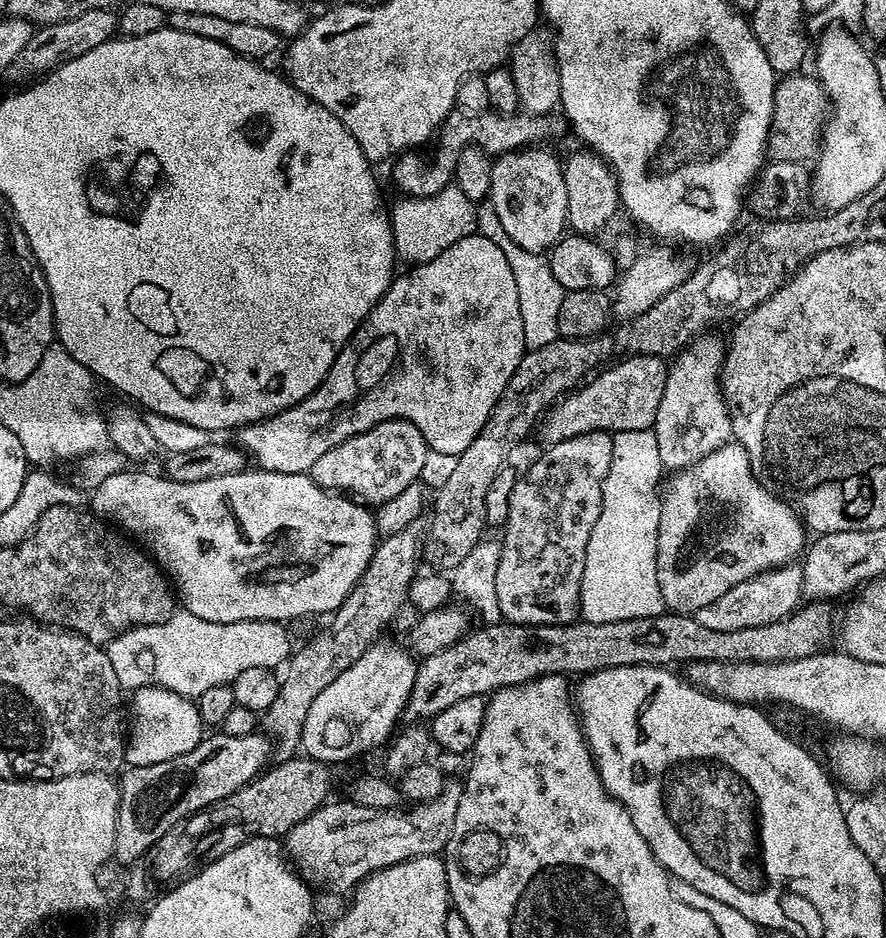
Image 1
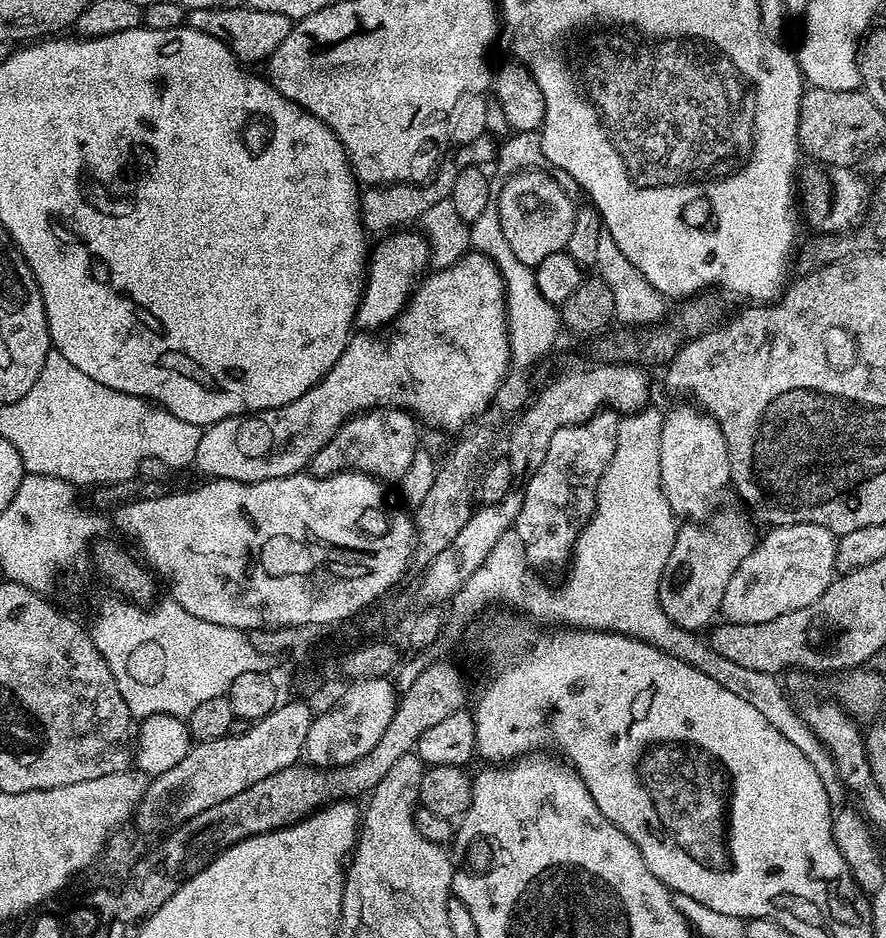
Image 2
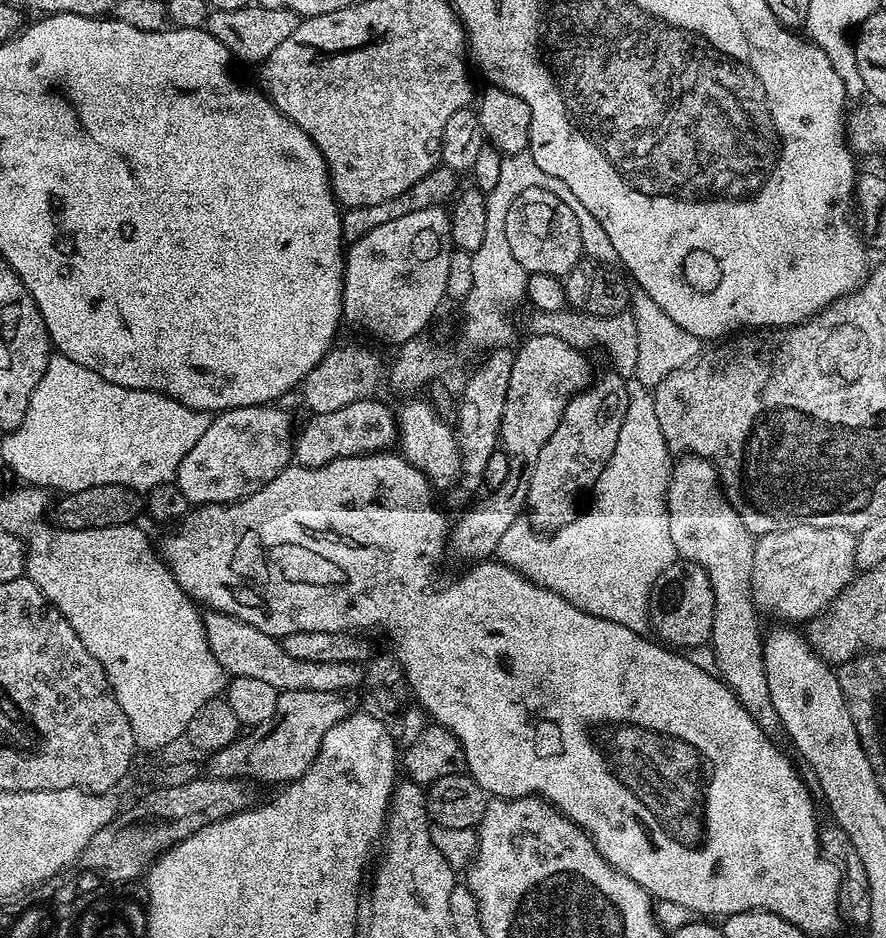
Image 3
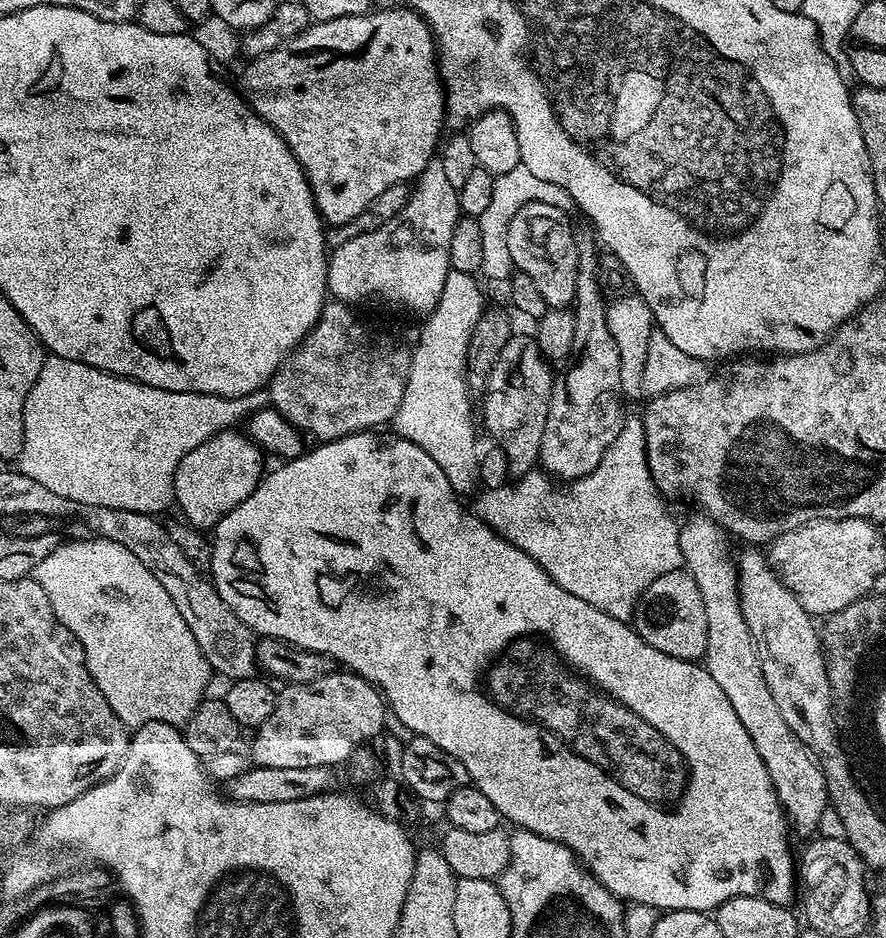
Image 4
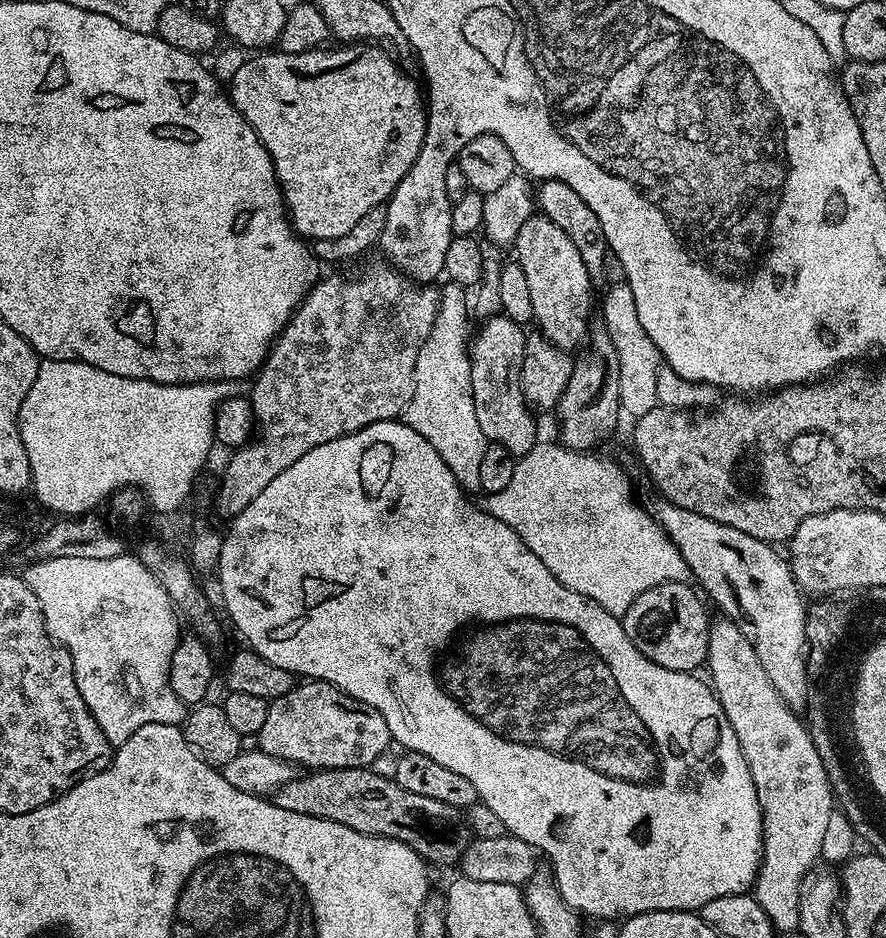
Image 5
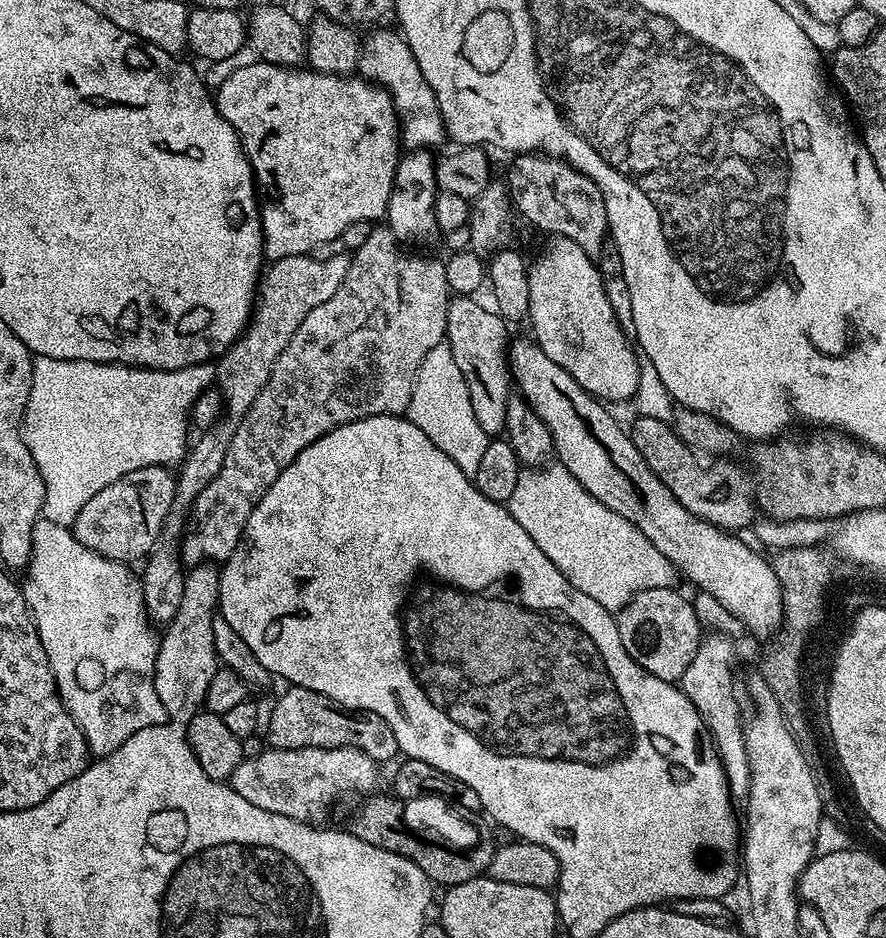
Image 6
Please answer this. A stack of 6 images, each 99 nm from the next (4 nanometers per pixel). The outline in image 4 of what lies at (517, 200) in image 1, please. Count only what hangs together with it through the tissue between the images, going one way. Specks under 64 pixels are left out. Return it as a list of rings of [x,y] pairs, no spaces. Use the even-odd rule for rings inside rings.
[[[530,201],[510,221],[507,245],[515,271],[526,274],[538,286],[538,294],[546,298],[549,309],[568,308],[576,299],[578,250],[576,232],[568,221],[569,213],[548,202]]]

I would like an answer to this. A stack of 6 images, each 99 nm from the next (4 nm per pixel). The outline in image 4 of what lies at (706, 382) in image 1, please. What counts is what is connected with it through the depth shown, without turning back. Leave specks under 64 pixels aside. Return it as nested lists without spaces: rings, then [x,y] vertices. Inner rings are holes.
[[[695,515],[680,524],[680,549],[684,559],[683,567],[692,575],[694,582],[698,582],[702,603],[706,605],[706,654],[702,663],[707,668],[710,678],[714,678],[714,682],[722,686],[722,694],[730,698],[730,706],[734,706],[734,714],[738,714],[742,726],[746,726],[746,734],[750,734],[750,742],[754,742],[754,750],[758,750],[758,758],[762,758],[766,766],[766,774],[770,774],[772,788],[776,791],[780,806],[788,818],[791,831],[795,835],[797,832],[798,835],[804,836],[803,838],[811,837],[817,831],[815,828],[819,826],[824,811],[827,813],[830,808],[824,771],[816,763],[815,756],[809,752],[807,746],[794,734],[794,730],[786,726],[786,718],[782,718],[782,713],[778,711],[774,697],[770,694],[770,686],[766,686],[766,678],[758,662],[756,643],[750,634],[750,626],[746,626],[746,618],[742,618],[740,591],[736,581],[736,560],[734,552],[732,556],[731,550],[728,549],[729,533],[712,517]]]

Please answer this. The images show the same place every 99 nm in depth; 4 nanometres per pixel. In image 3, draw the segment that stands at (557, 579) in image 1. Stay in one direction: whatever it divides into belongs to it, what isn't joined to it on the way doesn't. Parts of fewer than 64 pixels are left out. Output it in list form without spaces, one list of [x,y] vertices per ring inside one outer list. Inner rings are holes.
[[[613,370],[607,372],[605,376],[597,375],[588,387],[568,401],[554,434],[550,434],[546,446],[538,450],[538,462],[534,462],[530,474],[526,516],[533,528],[545,534],[576,519],[586,493],[595,486],[606,462],[610,462],[610,454],[614,454],[618,430],[622,430],[622,418],[626,418],[630,391],[624,385],[627,384],[625,377]]]

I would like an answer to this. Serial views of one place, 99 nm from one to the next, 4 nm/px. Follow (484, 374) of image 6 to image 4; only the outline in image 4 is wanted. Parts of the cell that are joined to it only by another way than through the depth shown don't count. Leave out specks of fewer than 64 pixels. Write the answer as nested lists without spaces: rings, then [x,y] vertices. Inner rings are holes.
[[[513,334],[511,338],[506,342],[506,346],[502,346],[502,354],[498,354],[498,362],[494,362],[494,366],[490,370],[488,380],[484,383],[484,390],[482,393],[482,399],[484,399],[484,424],[482,420],[482,428],[489,432],[493,436],[495,447],[500,448],[506,454],[508,459],[508,475],[512,478],[519,478],[527,474],[527,472],[533,471],[537,467],[540,458],[540,447],[542,446],[542,430],[546,426],[546,414],[548,413],[548,403],[552,397],[552,385],[554,383],[554,372],[551,372],[549,361],[544,359],[540,348],[537,346],[535,339],[531,335],[520,336],[520,334]]]

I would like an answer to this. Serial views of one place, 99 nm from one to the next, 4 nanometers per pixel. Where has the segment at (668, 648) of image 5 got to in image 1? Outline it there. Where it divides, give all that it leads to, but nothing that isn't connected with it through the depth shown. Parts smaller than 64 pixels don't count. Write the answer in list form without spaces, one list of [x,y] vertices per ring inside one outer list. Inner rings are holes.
[[[729,442],[721,446],[718,450],[714,450],[710,454],[706,454],[706,458],[702,458],[698,462],[694,462],[690,466],[673,471],[672,476],[663,481],[662,499],[660,501],[660,525],[658,526],[658,586],[662,590],[662,598],[665,605],[671,611],[681,614],[694,614],[702,606],[710,606],[710,602],[718,602],[718,598],[722,598],[722,594],[726,594],[726,590],[730,590],[734,586],[738,586],[738,582],[746,582],[746,578],[754,578],[763,572],[769,572],[771,568],[782,568],[785,564],[791,564],[797,558],[796,555],[803,553],[806,548],[806,540],[804,542],[805,525],[802,523],[795,507],[787,499],[779,500],[774,493],[768,488],[763,488],[756,481],[757,473],[753,471],[753,464],[746,454],[746,450],[741,444]]]

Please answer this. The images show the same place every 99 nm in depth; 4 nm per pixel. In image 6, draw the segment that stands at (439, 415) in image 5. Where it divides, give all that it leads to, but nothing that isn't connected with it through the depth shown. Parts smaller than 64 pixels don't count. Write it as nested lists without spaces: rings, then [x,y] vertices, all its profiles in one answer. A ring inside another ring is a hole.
[[[447,343],[434,346],[416,375],[412,397],[408,403],[406,419],[418,426],[446,458],[450,458],[462,470],[462,474],[475,477],[478,474],[478,462],[490,439],[489,433],[478,426],[478,418],[474,418],[474,406],[470,402],[470,390],[466,386],[466,378],[462,378],[462,370],[454,363],[454,354],[450,354]]]

